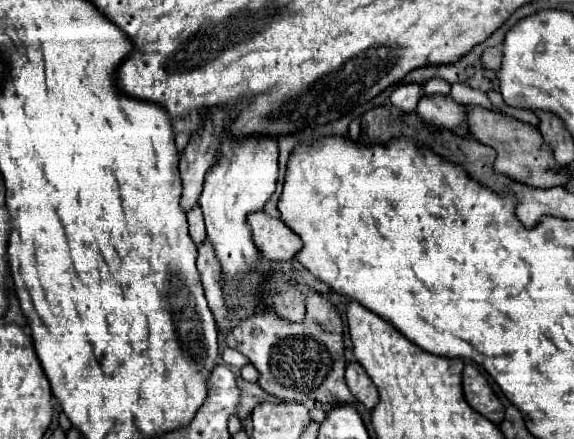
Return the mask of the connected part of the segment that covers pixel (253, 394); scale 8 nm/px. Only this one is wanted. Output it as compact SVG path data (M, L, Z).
M238 378L236 382L238 382L238 388L240 388L240 396L242 396L242 400L238 404L238 418L240 418L240 422L244 422L248 418L248 412L252 412L252 408L256 404L260 404L262 400L278 400L278 398L266 394L258 384L246 382L242 378Z

